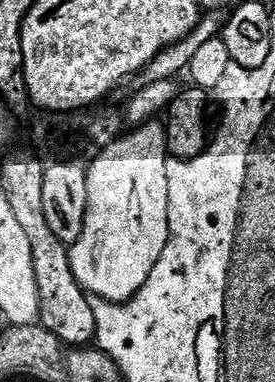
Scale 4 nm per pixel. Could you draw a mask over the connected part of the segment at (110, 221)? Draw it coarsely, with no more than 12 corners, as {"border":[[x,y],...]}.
{"border":[[163,122],[87,164],[68,256],[89,296],[126,303],[168,240]]}

